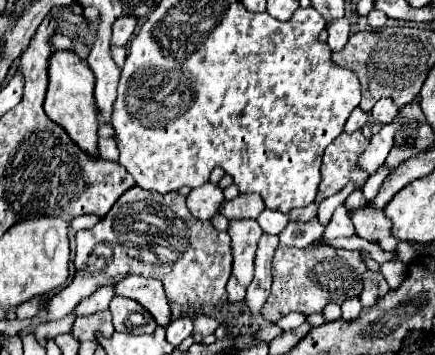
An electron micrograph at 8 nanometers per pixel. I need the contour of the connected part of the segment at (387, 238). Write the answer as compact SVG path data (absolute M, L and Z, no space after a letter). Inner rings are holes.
M367 203L359 209L351 209L349 213L359 237L379 243L385 251L395 251L397 245L401 243L397 237L393 237L393 231L391 231L393 221L385 217L383 209L377 209L375 205Z

